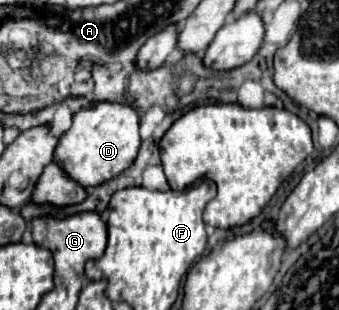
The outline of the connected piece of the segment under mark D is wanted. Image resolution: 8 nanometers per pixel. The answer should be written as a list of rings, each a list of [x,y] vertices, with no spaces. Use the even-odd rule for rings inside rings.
[[[95,102],[95,108],[87,106],[73,114],[73,124],[59,138],[53,152],[53,160],[61,164],[61,170],[69,178],[77,180],[83,188],[89,188],[103,184],[127,170],[137,158],[139,146],[141,138],[137,112],[127,104]]]

